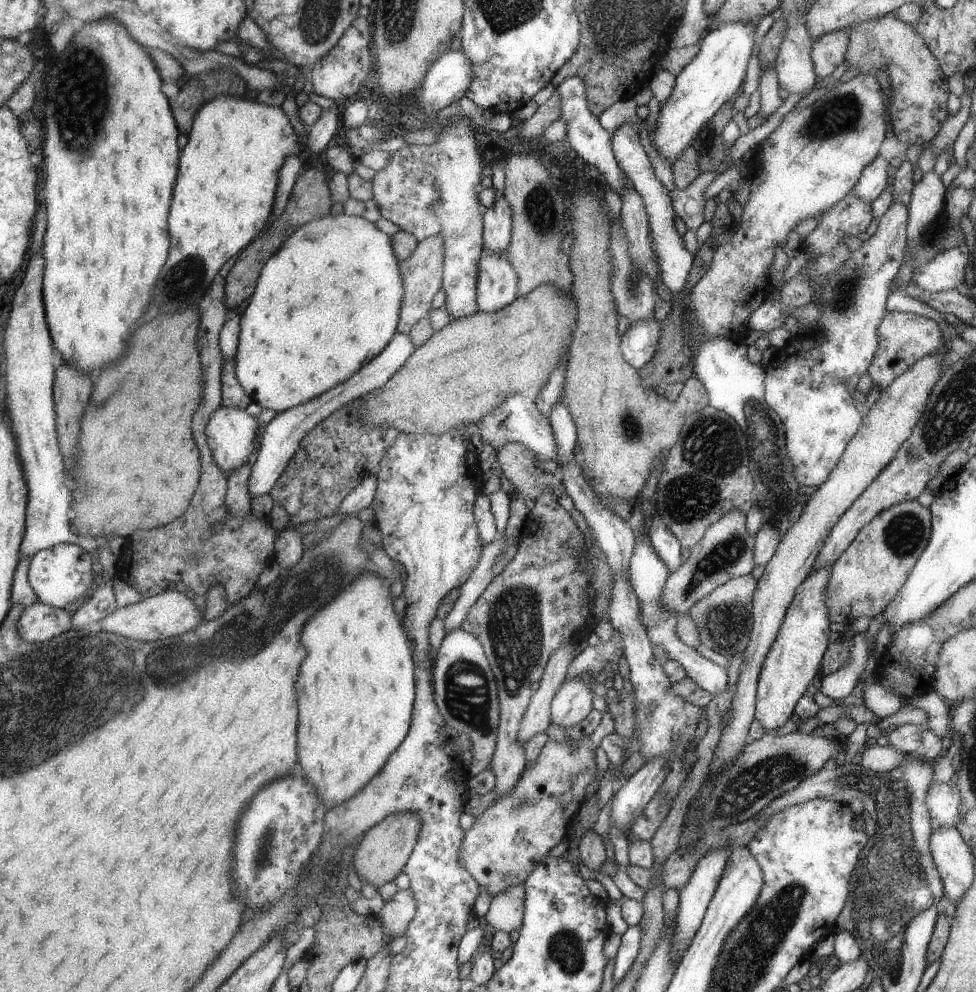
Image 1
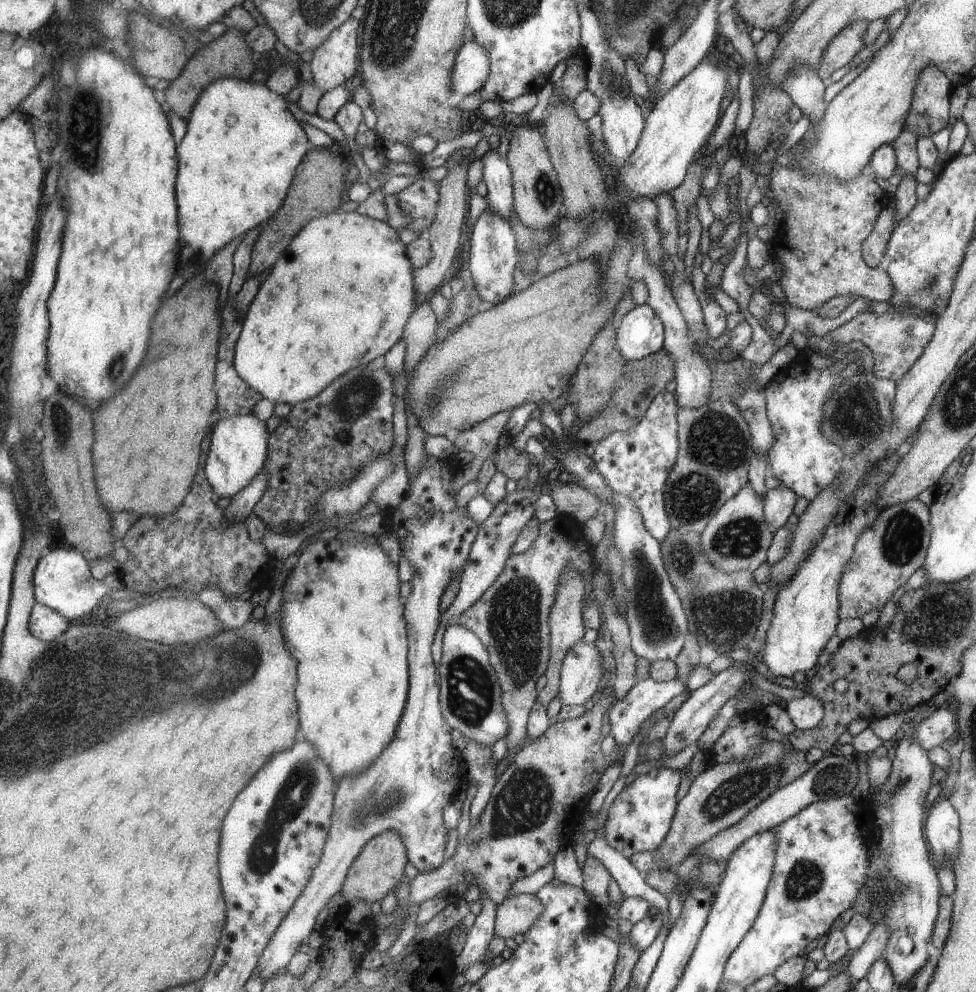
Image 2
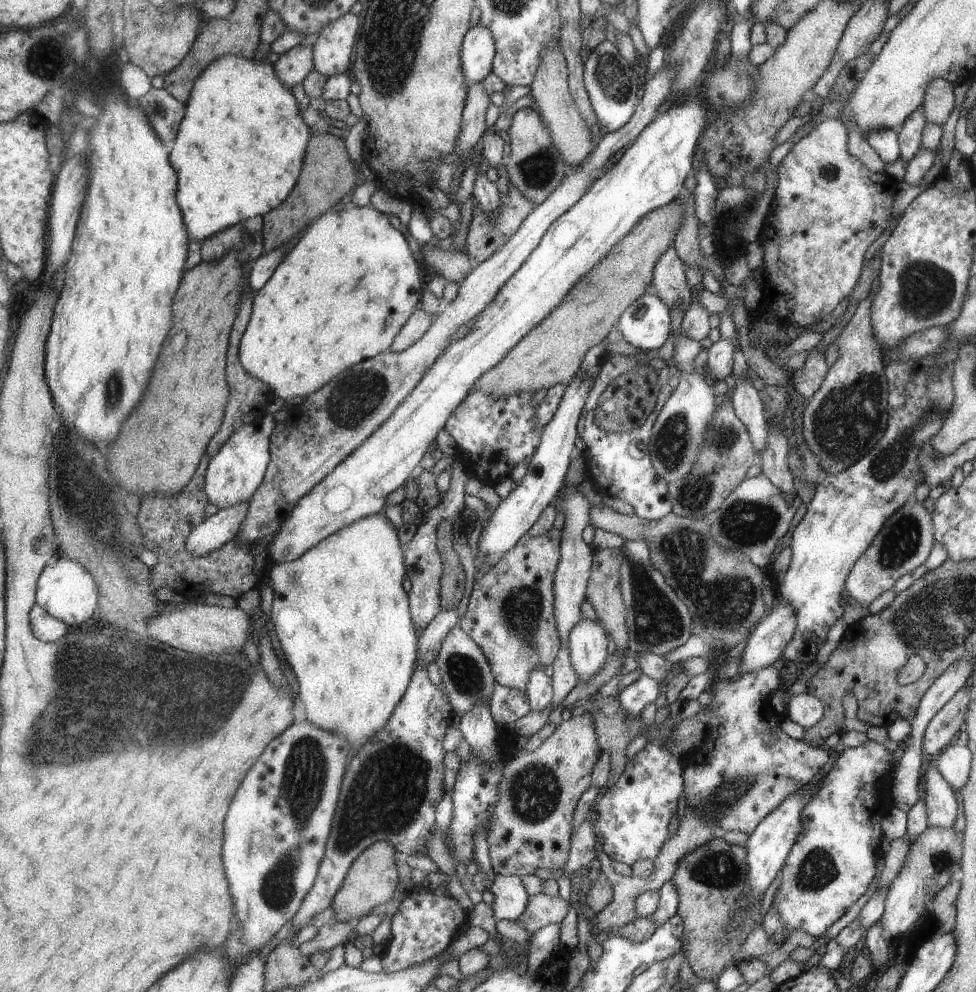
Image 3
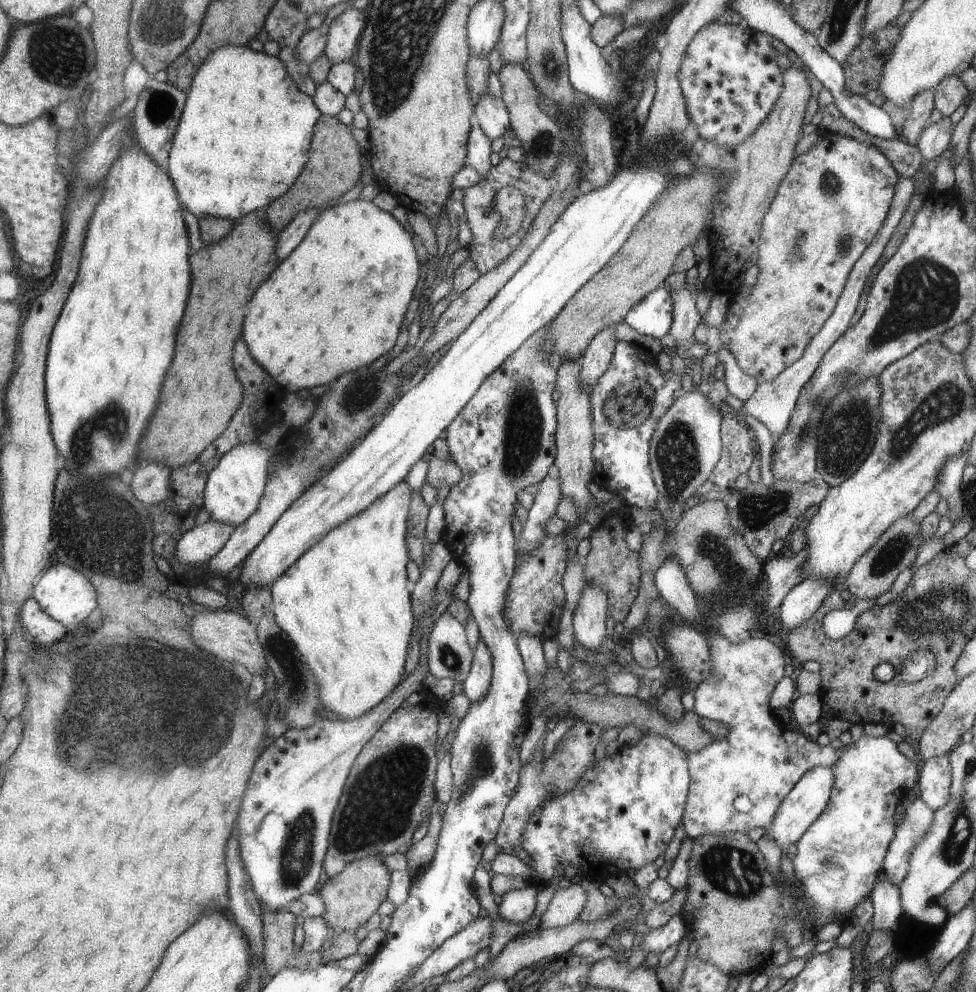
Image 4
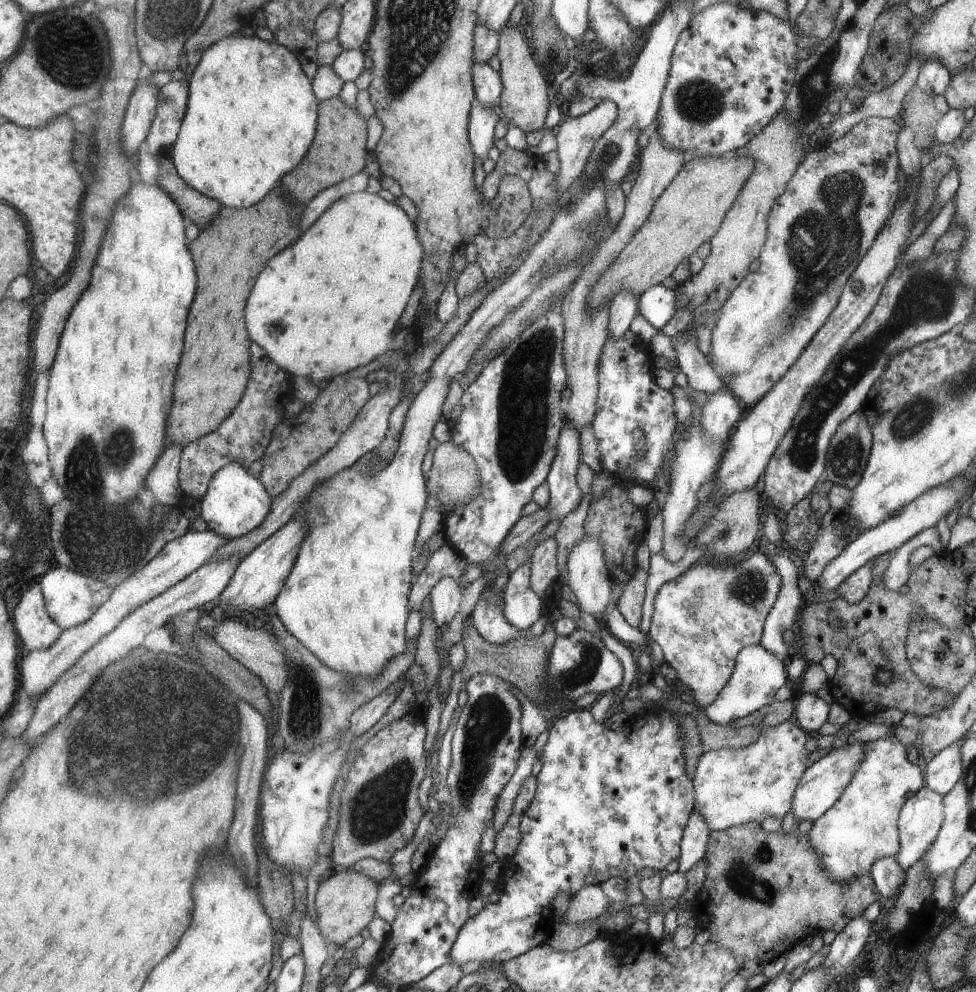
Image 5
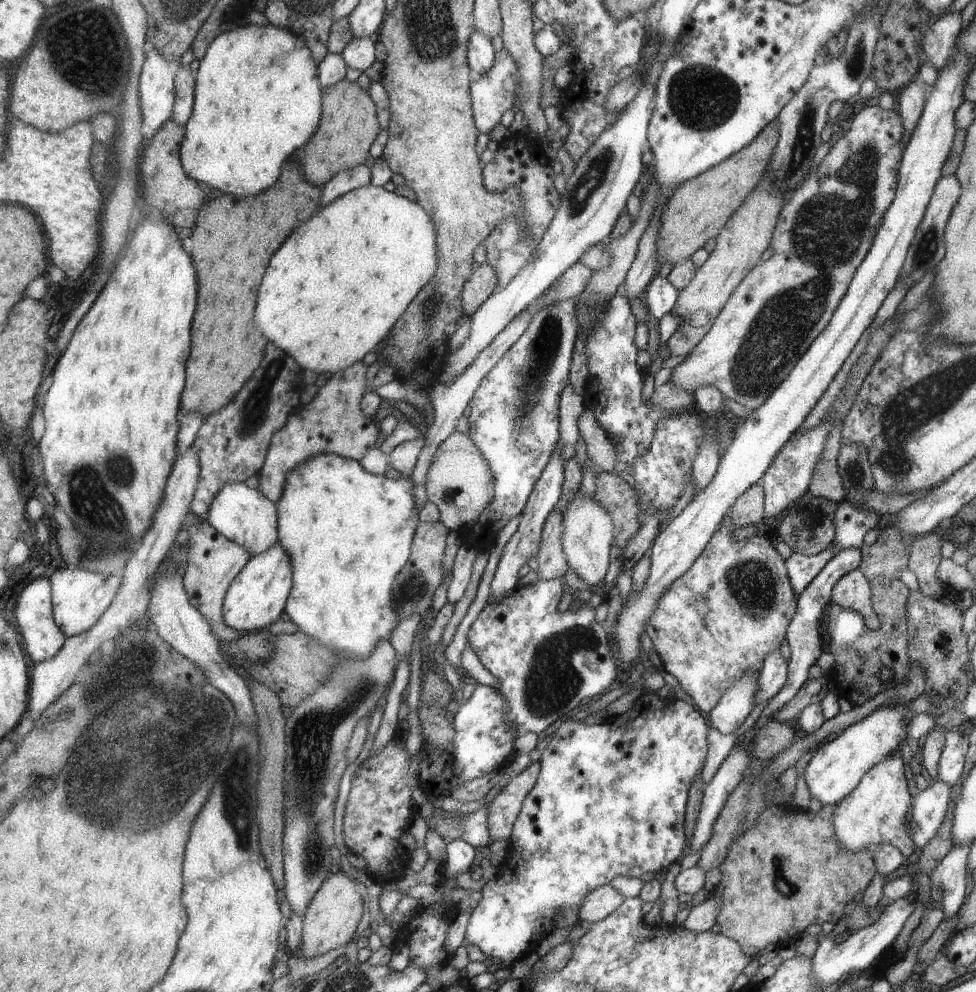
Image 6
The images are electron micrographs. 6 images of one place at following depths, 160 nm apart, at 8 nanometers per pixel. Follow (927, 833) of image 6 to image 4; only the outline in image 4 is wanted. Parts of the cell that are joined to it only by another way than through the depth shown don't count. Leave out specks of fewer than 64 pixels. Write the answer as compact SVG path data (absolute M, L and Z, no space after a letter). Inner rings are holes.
M917 798L905 809L899 820L883 865L883 879L898 885L907 874L908 860L913 847L927 834L933 820L933 811L923 799Z

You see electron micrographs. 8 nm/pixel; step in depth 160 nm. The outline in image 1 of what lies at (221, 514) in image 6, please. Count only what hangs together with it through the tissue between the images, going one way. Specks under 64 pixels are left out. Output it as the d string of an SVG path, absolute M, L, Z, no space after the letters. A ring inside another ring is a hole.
M223 406L211 417L207 438L218 465L228 477L251 460L257 428L256 416L233 407Z

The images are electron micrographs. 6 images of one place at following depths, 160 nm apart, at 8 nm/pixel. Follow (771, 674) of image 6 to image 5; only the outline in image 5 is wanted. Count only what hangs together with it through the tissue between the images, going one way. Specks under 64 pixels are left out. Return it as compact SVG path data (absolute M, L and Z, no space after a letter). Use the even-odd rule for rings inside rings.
M787 554L773 556L775 568L782 576L782 588L774 607L770 608L766 616L766 626L763 627L761 646L779 660L787 659L787 650L781 635L795 622L797 612L806 603L804 596L797 587L797 565L789 559Z

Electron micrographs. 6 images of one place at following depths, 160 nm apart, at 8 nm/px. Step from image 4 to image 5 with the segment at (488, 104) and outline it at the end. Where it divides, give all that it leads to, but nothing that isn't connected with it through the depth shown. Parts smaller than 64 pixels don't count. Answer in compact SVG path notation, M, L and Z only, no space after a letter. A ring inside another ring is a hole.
M487 61L474 62L473 66L475 96L479 102L494 104L497 107L497 98L502 92L500 72L491 68Z

